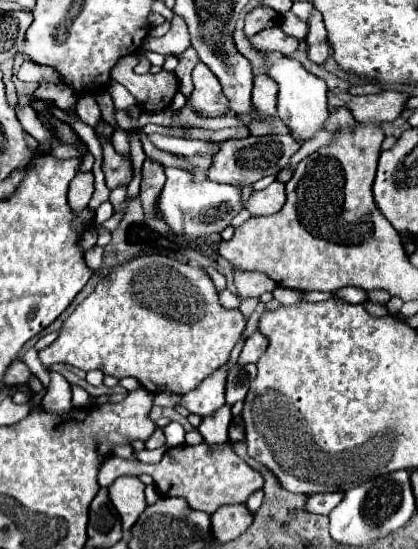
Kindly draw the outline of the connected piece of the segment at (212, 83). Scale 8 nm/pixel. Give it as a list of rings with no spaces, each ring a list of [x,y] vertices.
[[[198,63],[192,71],[194,91],[188,97],[186,105],[200,117],[220,117],[230,109],[230,101],[222,93],[220,81],[206,69],[206,65]]]

